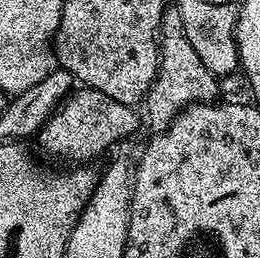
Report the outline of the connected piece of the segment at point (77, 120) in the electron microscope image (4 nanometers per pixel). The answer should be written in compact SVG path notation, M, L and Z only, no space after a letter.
M80 87L71 95L61 101L59 107L52 112L51 117L40 126L38 138L40 145L52 157L65 157L68 163L84 163L87 157L94 157L103 149L111 147L115 141L120 141L123 137L128 137L136 128L142 125L142 117L136 114L137 110L126 103L118 103L118 99L110 99L110 95L102 95L102 91Z

